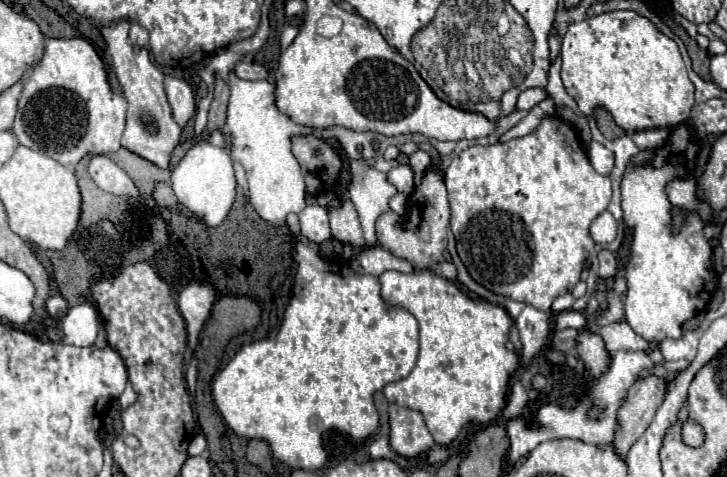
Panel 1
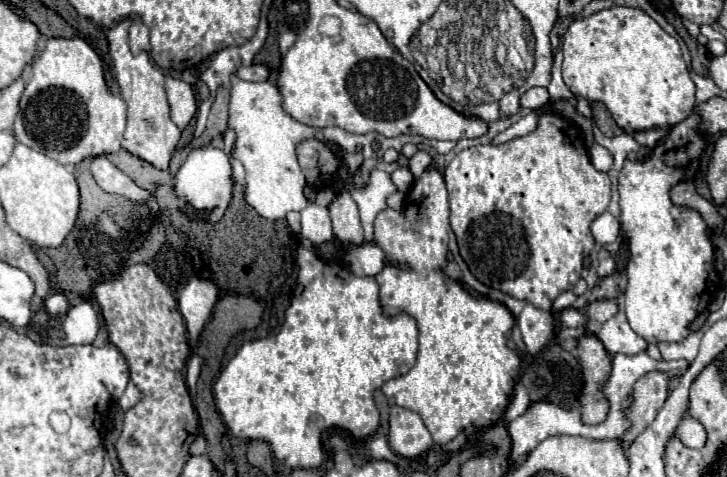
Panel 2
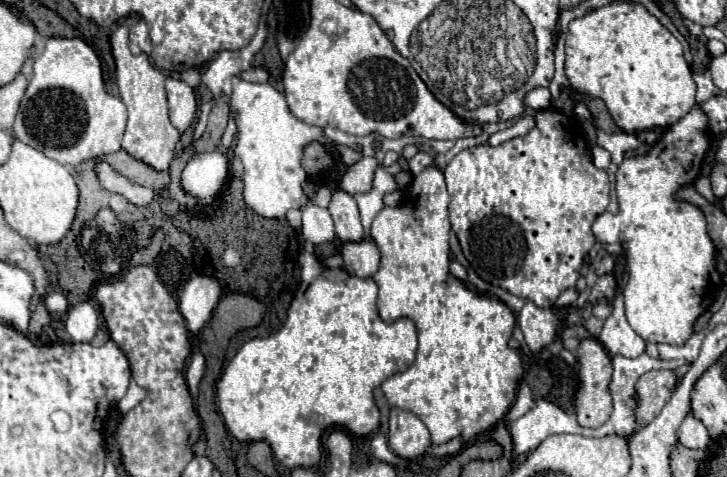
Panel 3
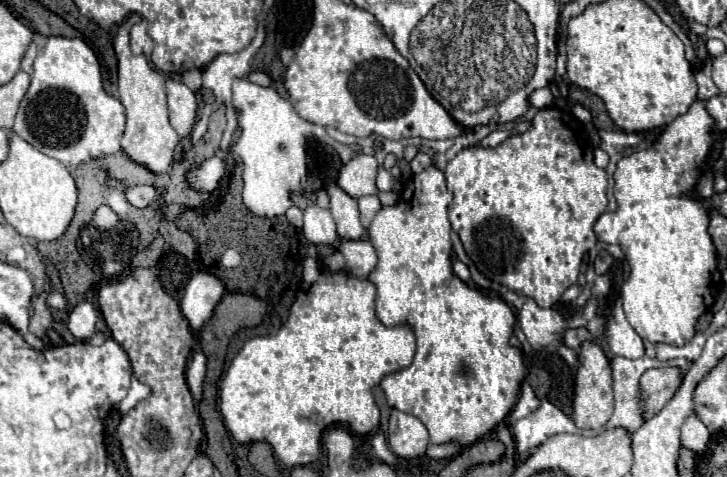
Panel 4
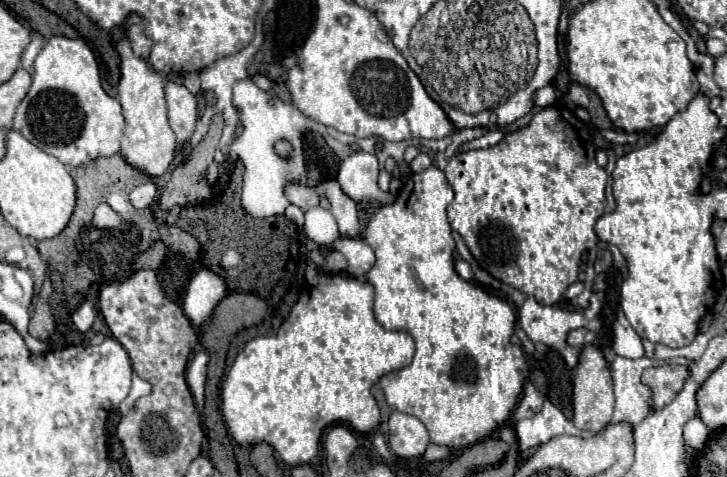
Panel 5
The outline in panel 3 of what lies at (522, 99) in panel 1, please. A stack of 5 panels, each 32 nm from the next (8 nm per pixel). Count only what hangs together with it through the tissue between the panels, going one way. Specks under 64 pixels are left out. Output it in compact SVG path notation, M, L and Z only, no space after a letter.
M532 88L524 96L524 106L534 110L546 110L550 108L550 90L548 88Z

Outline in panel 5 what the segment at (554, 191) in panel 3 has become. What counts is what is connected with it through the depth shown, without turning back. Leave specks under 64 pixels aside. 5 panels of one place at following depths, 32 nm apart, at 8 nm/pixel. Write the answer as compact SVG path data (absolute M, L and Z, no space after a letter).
M550 106L550 108L544 108L544 110L536 112L532 122L526 128L516 130L516 132L508 132L508 136L500 144L496 144L492 148L460 152L448 162L444 174L446 174L446 180L448 180L450 188L454 190L454 200L448 206L448 220L450 220L452 230L456 230L462 236L462 240L466 242L466 248L476 258L476 262L482 266L482 270L486 270L496 280L500 280L504 284L510 284L510 286L514 286L516 290L520 290L520 292L524 292L528 296L534 296L538 304L558 304L560 302L560 298L566 292L566 288L578 280L582 254L588 248L598 244L598 236L594 232L594 224L604 214L604 208L606 208L604 190L606 190L608 174L596 164L594 154L596 154L596 148L592 144L592 138L590 138L590 132L588 132L586 124L582 120L578 120L572 110L568 110L568 108L560 108L558 110L558 108Z

